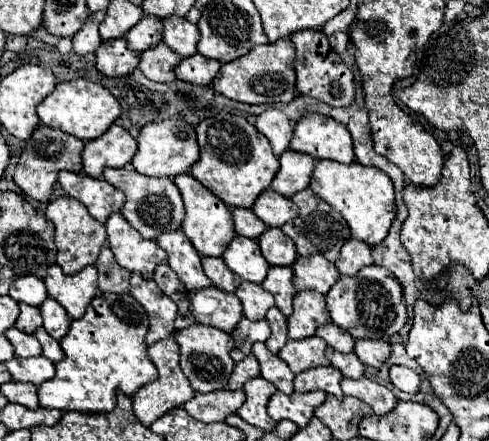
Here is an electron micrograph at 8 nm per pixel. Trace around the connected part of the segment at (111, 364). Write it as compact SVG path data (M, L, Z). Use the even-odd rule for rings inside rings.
M100 294L96 296L86 314L80 320L72 320L68 334L60 340L64 350L64 360L56 362L56 376L38 386L38 400L42 408L58 408L62 412L76 410L76 412L112 412L116 406L116 390L122 390L126 396L132 396L142 384L156 380L158 372L152 366L146 354L146 336L148 332L148 318L146 310L138 306L138 302L130 294Z

